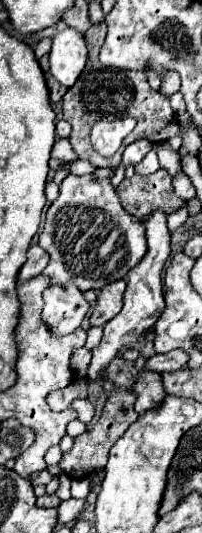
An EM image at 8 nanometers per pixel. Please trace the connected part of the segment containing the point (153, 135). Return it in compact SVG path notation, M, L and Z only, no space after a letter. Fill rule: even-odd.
M97 24L91 26L85 32L85 40L87 40L87 50L89 50L89 58L87 58L87 66L83 70L83 74L77 78L75 86L71 86L67 90L67 94L63 96L63 118L73 126L71 132L71 146L73 150L79 154L79 158L89 160L93 166L119 166L121 162L121 154L123 150L119 150L113 158L103 158L99 156L95 150L91 150L91 140L89 140L89 132L95 120L99 118L121 118L121 116L131 116L137 120L137 140L145 138L149 142L167 142L173 136L181 136L181 126L175 122L175 114L171 110L169 104L169 96L163 96L159 90L151 90L151 86L147 84L147 76L143 72L137 70L129 70L129 72L121 72L121 70L107 70L101 62L99 62L99 50L105 42L105 24Z

